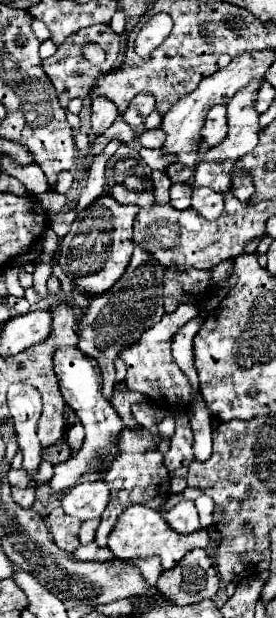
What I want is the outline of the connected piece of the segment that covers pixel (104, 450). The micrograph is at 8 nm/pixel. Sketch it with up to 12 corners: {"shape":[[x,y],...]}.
{"shape":[[56,350],[60,392],[86,430],[54,466],[52,492],[116,456],[124,422],[100,392],[96,360]]}

